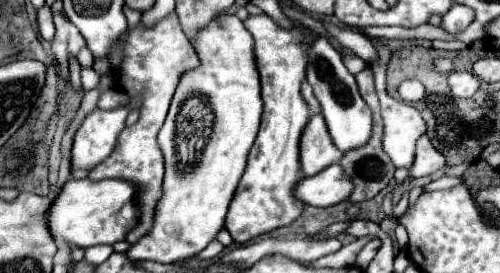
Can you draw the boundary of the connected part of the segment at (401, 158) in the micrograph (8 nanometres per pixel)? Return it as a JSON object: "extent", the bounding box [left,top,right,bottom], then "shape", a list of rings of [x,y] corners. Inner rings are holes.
{"extent":[370,41,426,169],"shape":[[[376,41],[376,51],[380,55],[380,63],[376,65],[370,65],[374,69],[374,77],[376,77],[376,91],[378,91],[378,97],[380,97],[380,103],[382,103],[382,119],[384,119],[384,151],[390,155],[392,163],[396,169],[404,167],[404,169],[412,169],[412,163],[414,163],[414,149],[416,149],[416,139],[420,135],[426,133],[426,123],[424,119],[420,117],[420,113],[412,107],[412,105],[406,105],[406,103],[400,103],[396,99],[392,99],[388,93],[386,93],[386,65],[388,65],[388,59],[390,59],[390,49],[388,45]]]}

